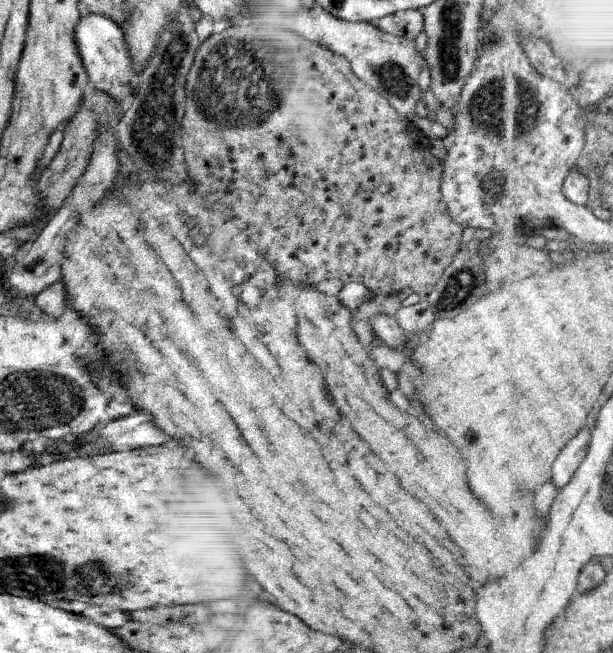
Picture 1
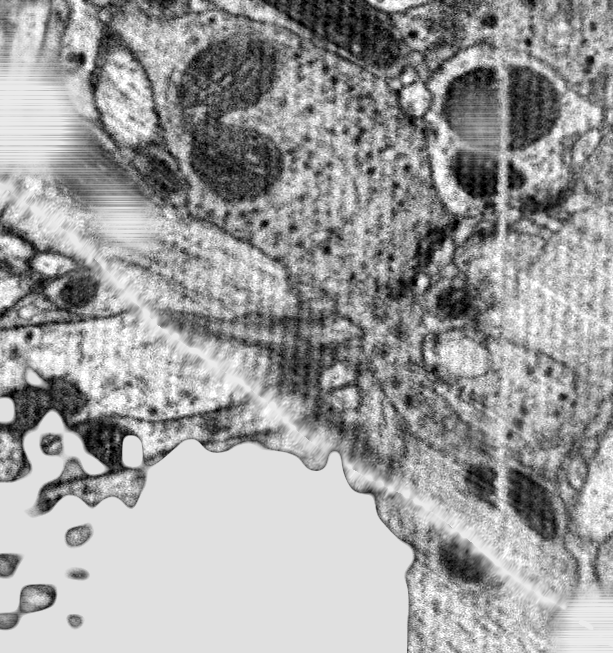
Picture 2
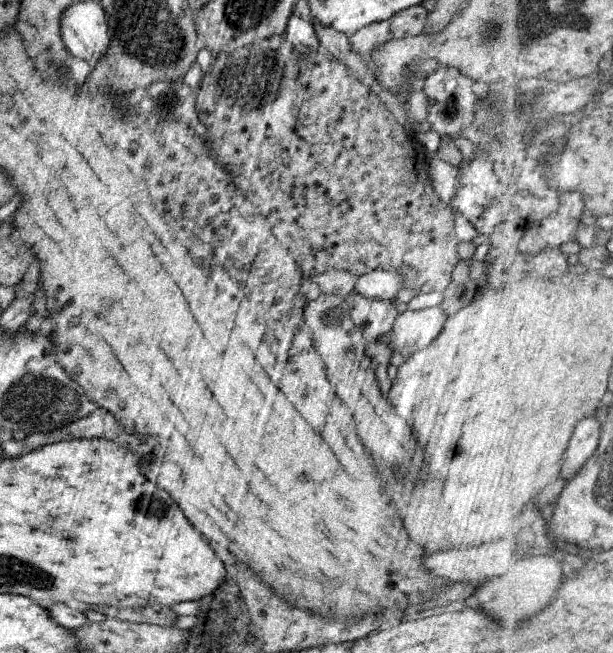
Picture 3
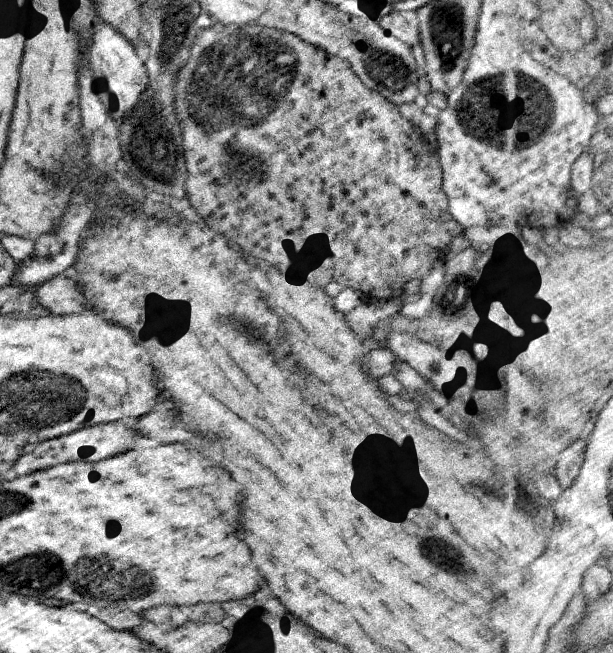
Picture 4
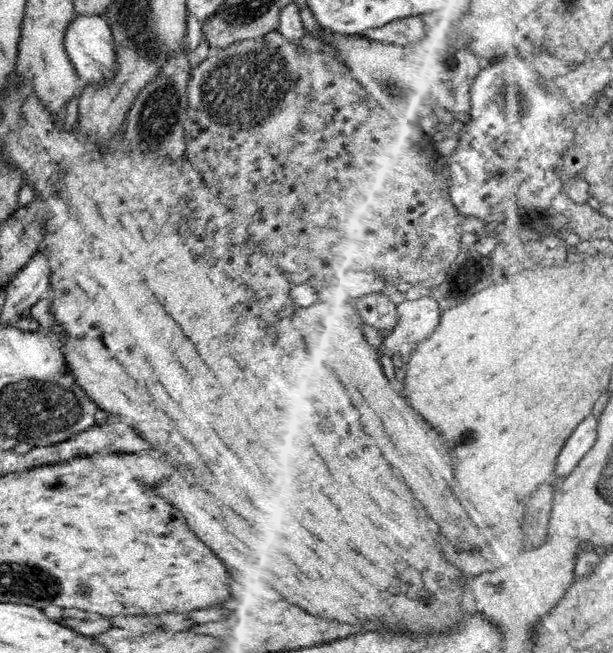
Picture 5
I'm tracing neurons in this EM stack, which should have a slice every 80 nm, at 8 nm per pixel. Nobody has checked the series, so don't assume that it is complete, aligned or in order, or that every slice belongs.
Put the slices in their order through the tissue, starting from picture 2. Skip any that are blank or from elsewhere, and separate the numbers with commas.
2, 4, 1, 5, 3

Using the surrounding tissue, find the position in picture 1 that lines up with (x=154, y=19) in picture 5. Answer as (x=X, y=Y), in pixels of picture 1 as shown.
(x=157, y=11)

